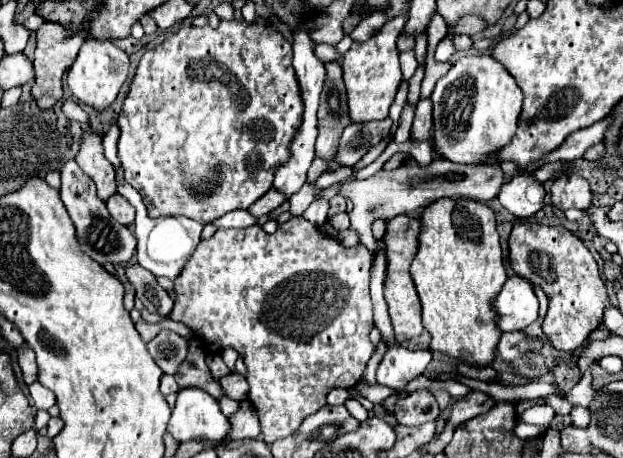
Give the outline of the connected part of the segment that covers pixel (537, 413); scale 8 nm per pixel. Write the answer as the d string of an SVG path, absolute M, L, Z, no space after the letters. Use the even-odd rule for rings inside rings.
M533 405L533 407L525 409L521 415L517 415L517 419L521 423L539 425L539 427L549 427L553 417L555 417L555 411L551 405Z

